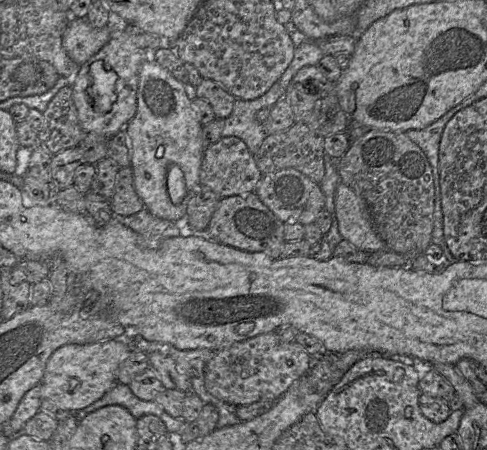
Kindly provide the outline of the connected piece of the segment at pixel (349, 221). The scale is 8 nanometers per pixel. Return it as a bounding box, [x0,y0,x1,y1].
[335,181,386,254]

